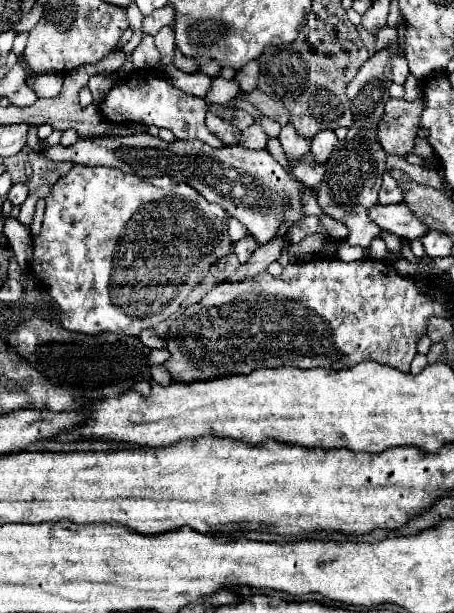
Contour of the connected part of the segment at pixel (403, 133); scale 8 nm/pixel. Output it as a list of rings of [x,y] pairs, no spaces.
[[[390,98],[386,102],[384,118],[378,124],[378,142],[386,154],[406,158],[414,150],[422,110],[424,98],[412,102],[404,98]]]

